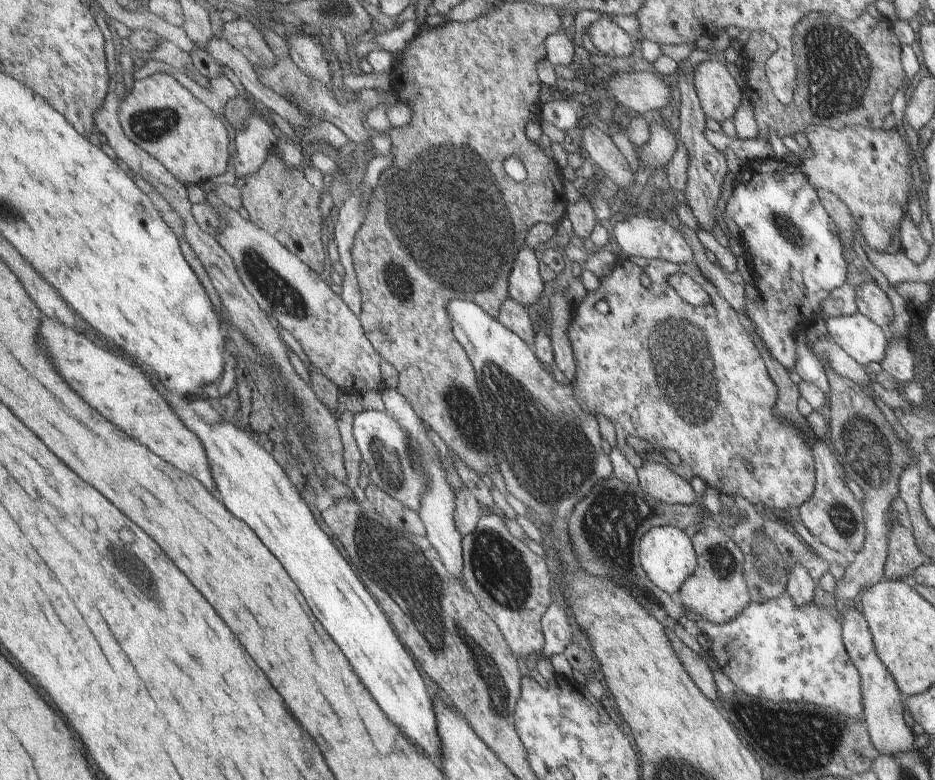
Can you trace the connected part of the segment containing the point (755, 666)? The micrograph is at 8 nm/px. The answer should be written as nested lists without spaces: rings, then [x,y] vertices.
[[[784,591],[781,596],[768,597],[763,602],[750,600],[747,606],[723,624],[711,624],[703,618],[693,616],[689,610],[684,615],[695,622],[705,639],[710,642],[709,651],[717,668],[735,686],[736,691],[746,696],[769,700],[769,702],[793,702],[831,708],[851,720],[864,722],[864,699],[861,698],[860,675],[849,659],[844,646],[841,618],[837,618],[836,605],[818,606],[813,598],[805,606],[795,606],[793,598]]]

